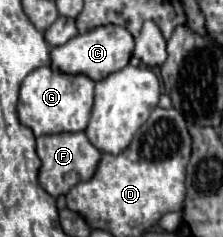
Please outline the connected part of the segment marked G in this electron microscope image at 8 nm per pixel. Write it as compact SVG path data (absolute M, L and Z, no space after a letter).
M42 66L30 72L20 86L18 118L24 126L32 128L34 136L80 132L86 128L90 120L92 102L94 102L94 80L92 78L84 74L54 72L50 66Z

